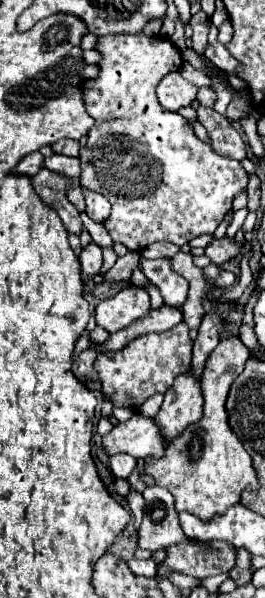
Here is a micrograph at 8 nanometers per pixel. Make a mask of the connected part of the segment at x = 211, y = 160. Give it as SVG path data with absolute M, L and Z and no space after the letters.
M145 34L101 36L95 48L103 54L103 60L99 62L101 72L97 78L83 84L87 110L95 118L95 126L89 130L87 146L81 148L79 158L81 188L101 192L113 206L109 220L105 220L107 232L115 242L121 242L135 252L141 252L159 240L183 246L195 236L213 234L231 210L233 198L247 192L249 174L239 160L217 156L209 144L195 136L191 124L183 116L169 112L159 104L155 88L165 74L181 68L183 58L179 48L163 36Z

